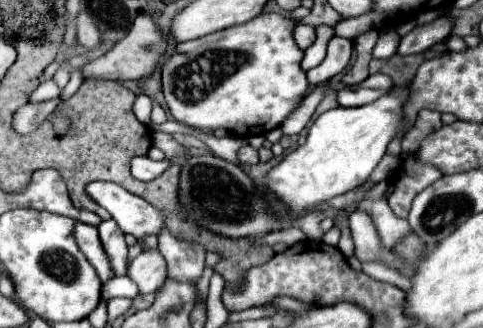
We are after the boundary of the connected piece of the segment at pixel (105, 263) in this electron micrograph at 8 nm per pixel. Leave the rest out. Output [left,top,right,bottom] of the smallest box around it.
[75,223,113,285]

